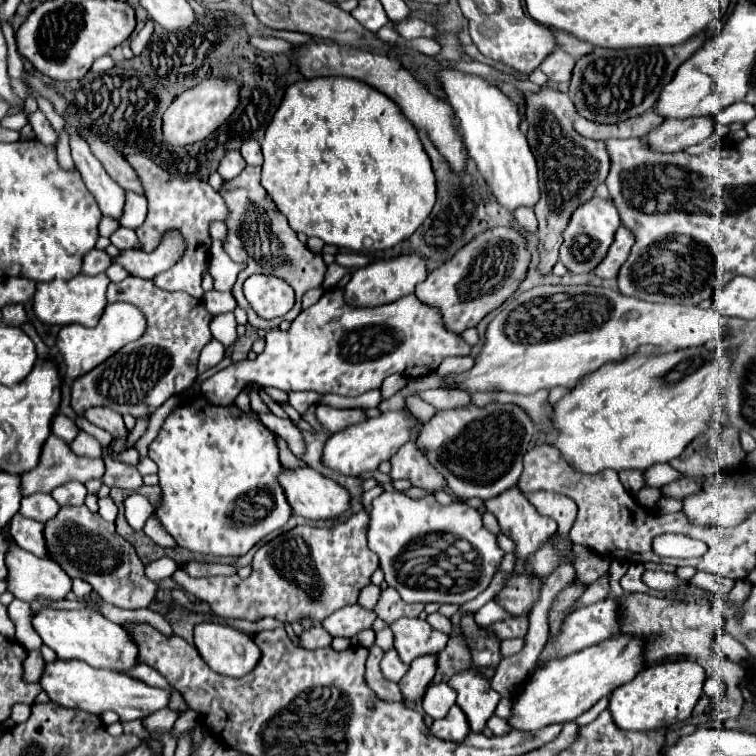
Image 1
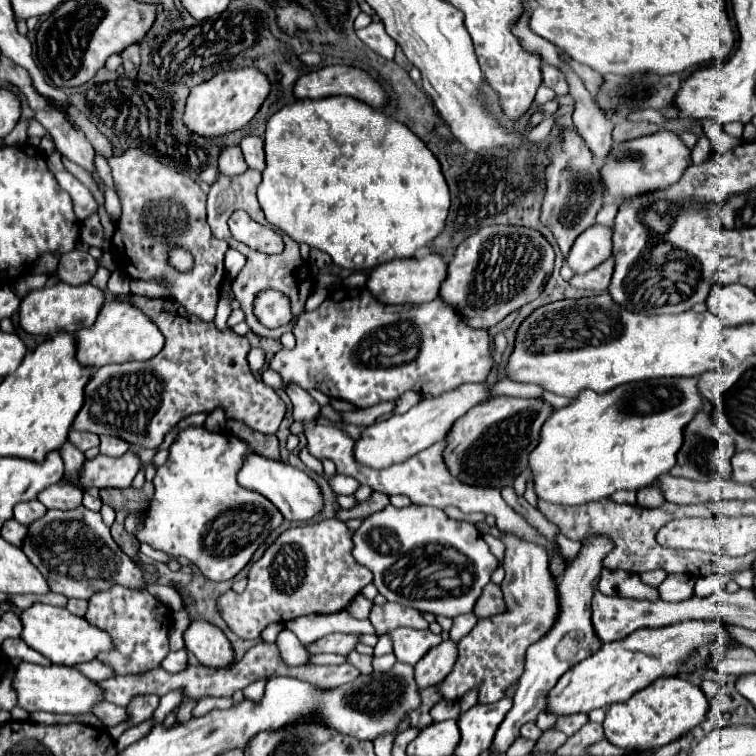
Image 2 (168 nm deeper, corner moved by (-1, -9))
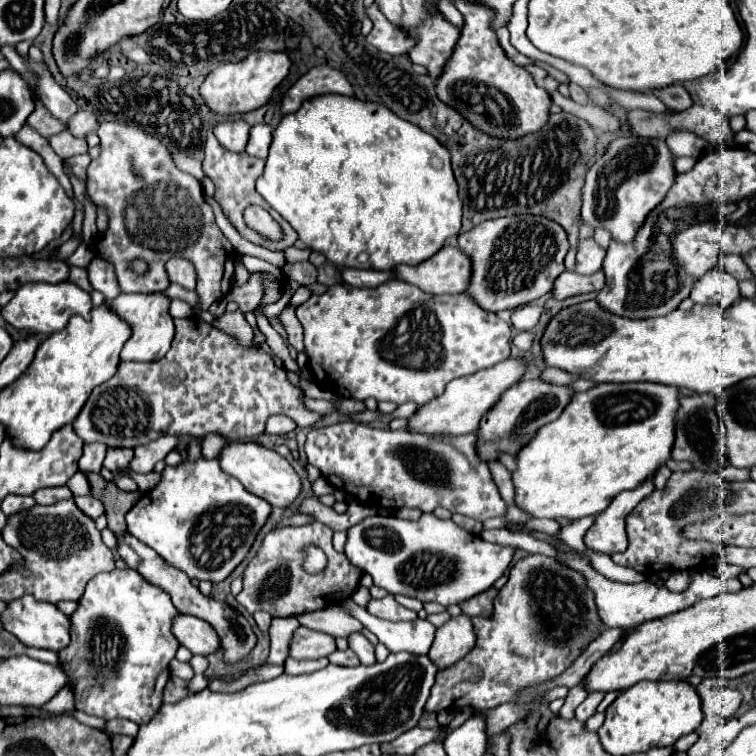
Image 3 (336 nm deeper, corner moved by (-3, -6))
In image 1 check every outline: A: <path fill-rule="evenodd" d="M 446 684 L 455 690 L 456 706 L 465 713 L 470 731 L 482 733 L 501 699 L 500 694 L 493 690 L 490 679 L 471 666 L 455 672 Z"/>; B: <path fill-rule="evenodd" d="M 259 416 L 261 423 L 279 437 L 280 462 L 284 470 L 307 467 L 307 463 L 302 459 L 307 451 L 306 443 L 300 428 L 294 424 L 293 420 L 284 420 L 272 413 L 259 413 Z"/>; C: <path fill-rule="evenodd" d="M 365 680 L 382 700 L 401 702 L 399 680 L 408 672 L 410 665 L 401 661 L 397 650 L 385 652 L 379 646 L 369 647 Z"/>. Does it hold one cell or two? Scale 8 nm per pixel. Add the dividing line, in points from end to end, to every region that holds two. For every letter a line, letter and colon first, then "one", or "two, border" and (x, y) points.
A: one
B: two, border (279, 438), (289, 449), (301, 459)
C: two, border (385, 652), (380, 659), (380, 671), (386, 678), (397, 683)

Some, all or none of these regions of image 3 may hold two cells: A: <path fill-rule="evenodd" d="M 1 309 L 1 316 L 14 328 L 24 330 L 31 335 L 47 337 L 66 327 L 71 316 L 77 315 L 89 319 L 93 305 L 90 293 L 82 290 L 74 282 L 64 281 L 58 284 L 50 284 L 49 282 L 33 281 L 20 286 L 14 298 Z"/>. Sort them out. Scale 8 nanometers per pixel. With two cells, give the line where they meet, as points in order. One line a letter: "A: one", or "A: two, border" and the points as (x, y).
A: one

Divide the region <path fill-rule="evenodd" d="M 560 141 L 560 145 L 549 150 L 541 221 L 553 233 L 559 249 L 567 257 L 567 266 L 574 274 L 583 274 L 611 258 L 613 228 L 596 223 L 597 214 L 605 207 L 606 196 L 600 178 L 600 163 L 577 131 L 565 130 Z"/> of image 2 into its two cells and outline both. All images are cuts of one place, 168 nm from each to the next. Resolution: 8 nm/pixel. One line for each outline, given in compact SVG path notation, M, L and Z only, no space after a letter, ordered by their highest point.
M565 130L560 141L560 145L549 150L541 221L553 233L562 254L568 256L578 235L596 224L597 214L605 207L606 190L600 178L600 163L578 132Z
M596 223L578 235L565 261L574 274L586 273L611 258L612 232L613 228Z

